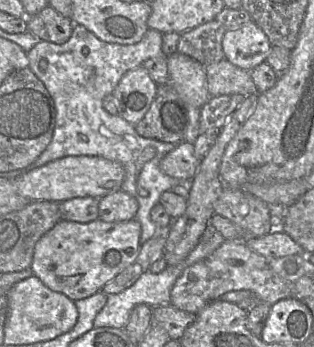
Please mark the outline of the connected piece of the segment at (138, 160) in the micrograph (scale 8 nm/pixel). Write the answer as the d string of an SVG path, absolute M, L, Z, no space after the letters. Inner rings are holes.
M74 24L67 42L56 44L40 40L27 52L28 68L43 82L54 101L56 123L46 149L28 167L17 169L20 176L66 156L100 156L120 163L125 172L121 190L138 202L138 210L133 219L141 225L141 244L158 232L165 232L159 231L150 218L150 211L158 204L160 195L176 185L190 186L191 180L170 177L160 169L162 158L177 144L140 136L134 125L118 114L108 113L103 108L102 100L106 95L112 94L127 71L141 66L149 58L168 57L162 51L162 35L156 29L148 29L140 41L119 44L102 41L83 25Z

